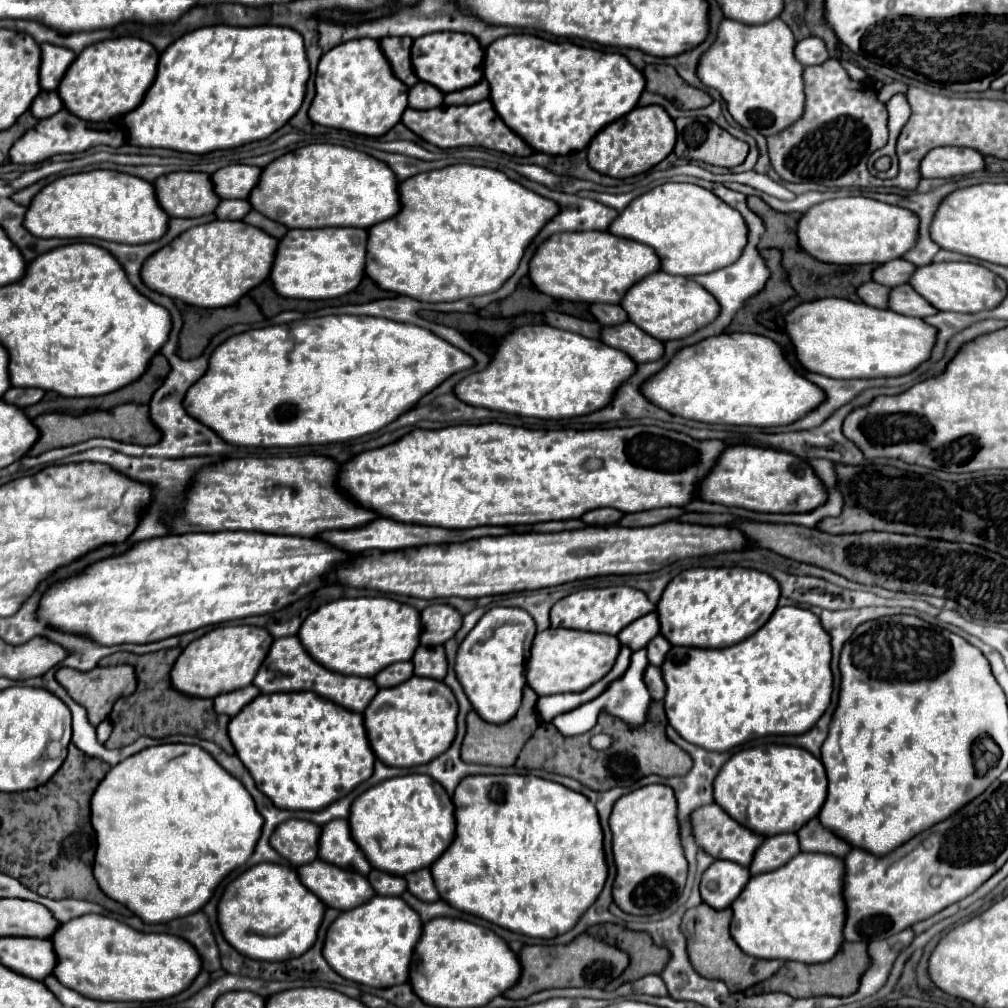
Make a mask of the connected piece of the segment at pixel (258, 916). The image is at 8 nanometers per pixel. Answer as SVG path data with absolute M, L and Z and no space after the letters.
M256 864L242 872L238 878L234 878L226 888L218 902L218 924L222 930L222 936L226 942L238 950L240 954L252 958L252 960L288 960L298 958L304 954L314 942L316 932L324 916L324 904L300 884L300 878L296 870L282 866L282 864Z

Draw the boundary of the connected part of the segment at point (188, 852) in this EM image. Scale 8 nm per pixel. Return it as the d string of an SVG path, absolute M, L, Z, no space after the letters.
M158 744L150 746L120 764L112 766L110 772L104 776L104 780L98 784L92 802L90 802L90 814L92 814L92 828L96 830L96 860L94 860L94 878L100 886L100 890L114 898L116 902L124 904L128 910L132 910L136 916L140 916L146 924L158 924L158 922L170 922L174 918L188 916L192 912L198 912L214 894L216 886L238 866L242 866L250 854L252 846L256 846L256 838L260 838L260 830L264 820L260 818L252 796L246 792L240 780L230 776L206 750L194 744Z

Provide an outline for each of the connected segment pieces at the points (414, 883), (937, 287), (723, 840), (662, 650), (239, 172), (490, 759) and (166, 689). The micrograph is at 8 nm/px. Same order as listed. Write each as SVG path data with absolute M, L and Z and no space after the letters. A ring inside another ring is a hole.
M428 868L410 872L410 874L404 876L404 880L406 880L406 884L408 884L408 892L412 892L418 900L424 900L424 902L436 902L436 900L440 898L438 892L436 892L432 874L430 874Z
M932 262L928 266L918 266L910 276L908 284L926 298L936 310L944 312L980 312L998 306L1006 296L1006 282L994 276L988 268L972 262Z
M706 804L706 806L696 808L690 814L690 828L694 834L696 846L700 850L704 850L714 860L730 860L730 862L736 862L740 866L750 866L752 854L756 852L756 848L764 840L764 836L752 834L752 830L748 830L748 828L740 826L736 820L732 820L718 804Z
M656 636L656 638L652 638L652 642L648 644L648 660L650 660L650 664L652 666L662 666L662 662L664 662L664 658L666 658L666 654L668 654L668 650L670 650L670 642L664 638L664 636Z
M228 164L210 176L214 190L220 198L242 198L242 200L248 198L258 178L260 168L244 164Z
M526 686L524 688L524 700L522 700L522 706L520 706L518 714L506 724L490 724L490 722L482 720L472 710L468 714L468 718L466 718L468 732L466 732L464 742L462 742L462 758L464 758L464 762L492 764L492 766L512 766L516 762L522 746L526 744L526 740L534 734L534 730L540 724L540 716L536 712L536 700L538 700L538 694Z
M168 648L168 650L160 650L160 652L152 652L152 654L144 654L144 656L136 656L130 652L116 652L110 654L108 658L102 658L98 664L100 666L110 666L110 664L130 664L136 670L136 678L138 678L138 688L132 696L120 698L114 704L114 710L110 714L110 722L114 726L112 736L108 738L106 746L108 748L122 748L128 746L132 742L136 742L140 736L150 736L150 738L164 738L170 734L190 734L190 736L198 736L204 740L212 740L216 742L224 752L234 754L234 746L228 738L228 716L220 716L214 710L214 702L212 700L200 700L194 696L186 696L178 690L172 688L170 682L170 670L176 662L176 658L180 656L182 648ZM202 710L204 710L204 728L202 728Z

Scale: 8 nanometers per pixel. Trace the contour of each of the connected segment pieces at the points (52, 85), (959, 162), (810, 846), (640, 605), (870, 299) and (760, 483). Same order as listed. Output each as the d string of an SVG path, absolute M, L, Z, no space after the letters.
M42 44L42 66L40 66L40 86L42 90L56 90L64 72L72 64L76 54L68 48Z
M934 148L920 162L922 178L954 178L984 170L984 158L974 148Z
M816 818L800 828L798 838L802 852L820 852L820 854L832 854L836 858L844 858L844 854L848 854L850 850L850 846L842 838L820 826Z
M610 586L610 588L586 588L574 592L560 602L554 604L550 612L552 628L574 628L574 630L588 630L588 632L604 632L616 636L634 620L654 612L656 606L646 598L642 590L630 586Z
M866 282L862 284L856 294L864 304L870 304L874 308L888 308L888 286L880 286L876 282Z
M736 444L736 446L730 446L720 456L716 470L712 470L712 474L708 474L708 478L702 484L700 494L696 494L696 498L702 498L706 502L726 504L726 506L736 506L736 508L750 506L754 512L790 514L790 512L812 512L812 510L816 510L818 506L822 506L828 500L828 494L826 494L822 480L818 478L818 474L812 470L812 466L804 458L794 456L790 452L774 450L774 448L758 448L758 446L748 446L748 444Z

